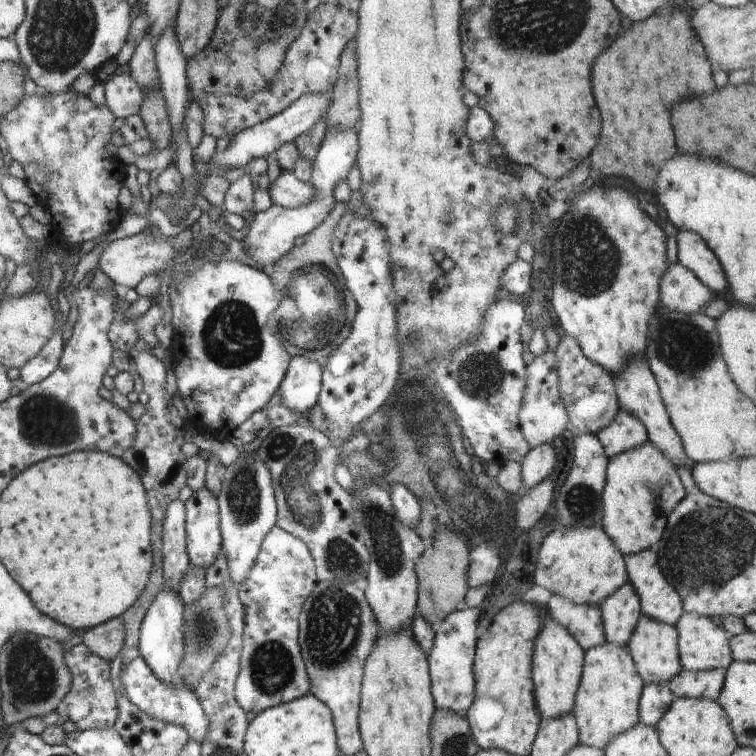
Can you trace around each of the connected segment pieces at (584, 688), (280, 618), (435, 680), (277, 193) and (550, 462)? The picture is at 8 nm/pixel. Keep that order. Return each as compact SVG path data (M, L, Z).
M605 640L602 646L585 651L581 681L572 712L579 730L579 743L604 750L616 736L640 724L639 699L644 685L627 648Z
M274 525L262 541L250 576L234 590L244 606L246 624L235 697L246 713L257 715L309 692L310 679L299 645L299 616L317 583L314 558L308 546Z
M462 608L446 616L435 627L432 650L428 657L432 696L436 710L452 710L458 716L467 716L475 697L474 658L476 652L476 628L480 618L479 608Z
M282 171L277 179L270 184L268 194L273 205L282 208L298 208L308 204L314 198L314 186L302 182L293 175L293 171Z
M552 444L531 448L521 460L522 492L540 484L554 470L557 455Z

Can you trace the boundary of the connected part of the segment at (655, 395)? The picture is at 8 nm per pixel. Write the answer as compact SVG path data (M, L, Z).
M644 357L632 359L626 364L626 370L624 370L624 372L615 374L612 377L620 408L626 410L628 414L632 414L634 418L638 418L638 420L644 424L649 441L652 442L666 458L670 458L670 462L672 462L676 468L686 466L686 468L692 470L694 462L688 458L682 444L682 439L670 422L670 417L660 396L658 383L648 366L648 361Z

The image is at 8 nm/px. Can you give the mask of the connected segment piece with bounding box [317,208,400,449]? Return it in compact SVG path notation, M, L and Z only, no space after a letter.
M358 209L353 212L345 212L342 220L336 224L332 231L331 249L336 257L340 272L343 274L346 288L350 296L356 301L357 312L350 324L351 331L342 341L340 346L332 349L328 360L322 369L321 390L317 398L318 406L324 412L326 420L326 435L334 448L341 449L342 445L350 439L354 428L378 411L386 402L390 392L398 382L400 376L400 352L398 352L398 340L396 340L396 292L392 288L391 260L388 260L388 242L381 228L372 224L369 216L360 217Z

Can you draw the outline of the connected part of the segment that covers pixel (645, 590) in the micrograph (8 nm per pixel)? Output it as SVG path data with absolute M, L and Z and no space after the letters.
M655 548L642 550L638 554L629 554L623 557L627 570L627 582L632 584L634 592L640 598L642 615L648 618L648 620L654 620L654 622L676 626L683 613L682 600L680 600L680 594L672 588L672 584L660 572L660 568L656 564L658 556L656 556Z

